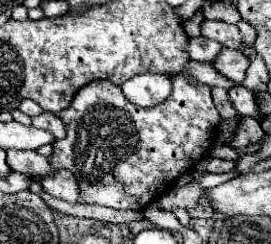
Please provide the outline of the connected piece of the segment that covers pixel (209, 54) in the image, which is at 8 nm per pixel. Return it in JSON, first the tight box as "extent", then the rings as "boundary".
{"extent":[189,37,221,63],"boundary":[[[195,37],[195,39],[189,39],[189,57],[193,61],[205,61],[205,63],[211,63],[221,51],[221,45],[213,39],[205,39],[205,37]]]}

